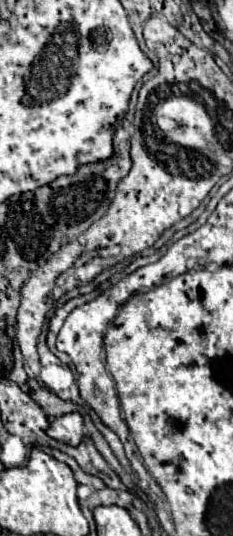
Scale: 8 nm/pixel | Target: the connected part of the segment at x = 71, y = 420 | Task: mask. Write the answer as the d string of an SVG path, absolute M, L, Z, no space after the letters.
M71 412L71 414L65 414L63 418L51 420L51 426L47 428L47 436L55 438L59 442L65 442L69 446L77 446L85 436L81 414Z

